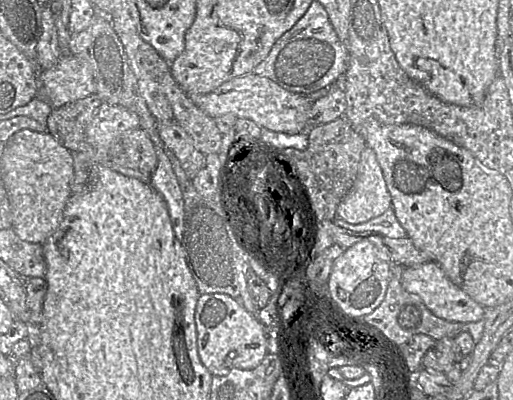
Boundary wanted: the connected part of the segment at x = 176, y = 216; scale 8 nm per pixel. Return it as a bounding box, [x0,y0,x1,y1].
[149,135,185,239]

